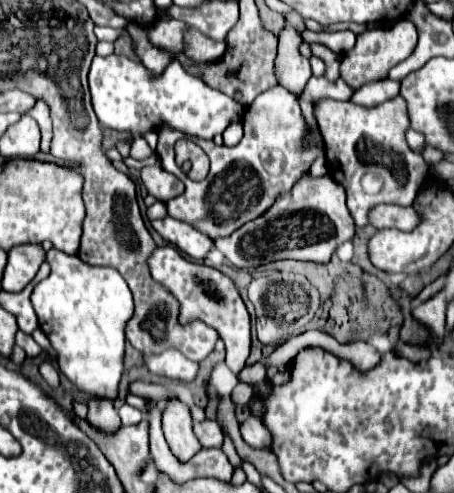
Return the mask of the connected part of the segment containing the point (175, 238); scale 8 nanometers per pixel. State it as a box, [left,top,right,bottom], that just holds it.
[152,215,214,261]

